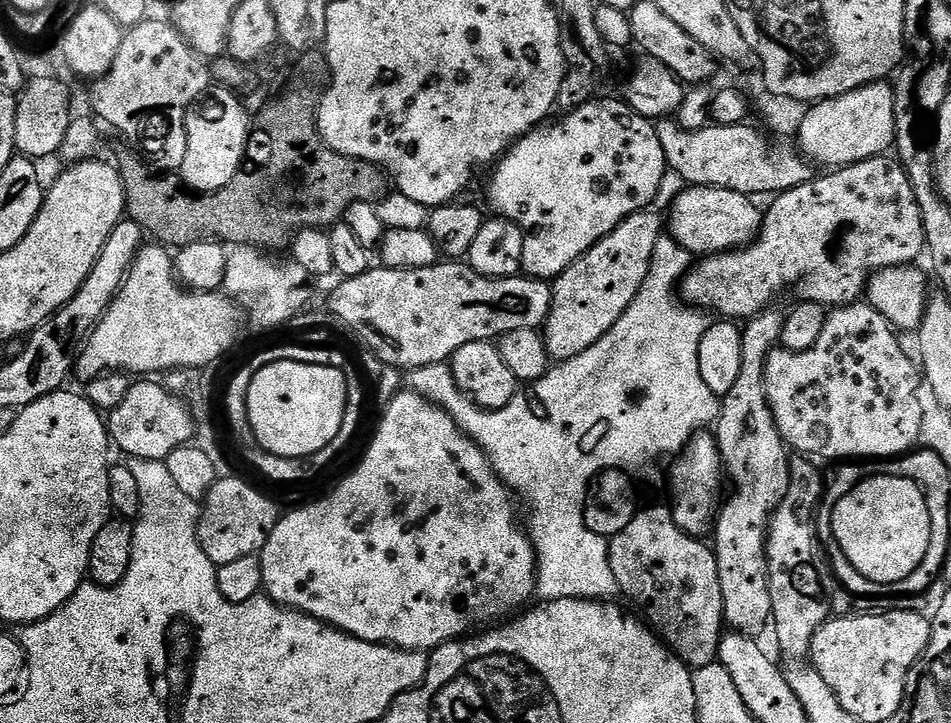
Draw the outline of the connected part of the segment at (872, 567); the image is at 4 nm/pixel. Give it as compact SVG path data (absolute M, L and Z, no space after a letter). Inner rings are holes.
M870 476L865 478L846 498L842 498L831 509L832 529L836 545L846 554L846 558L870 582L875 584L897 584L910 580L922 558L930 555L930 510L926 510L926 498L922 490L910 478L901 476Z

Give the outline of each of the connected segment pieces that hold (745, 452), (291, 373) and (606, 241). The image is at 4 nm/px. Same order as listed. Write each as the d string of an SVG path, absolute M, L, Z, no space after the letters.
M776 310L762 312L743 325L742 370L734 390L722 397L720 416L714 425L716 445L729 481L736 483L732 497L725 499L714 521L718 582L722 586L725 625L744 636L759 637L772 619L768 581L768 521L790 486L790 449L772 417L764 393L764 364L780 343L785 317Z
M275 361L262 366L250 384L249 426L256 441L275 456L312 456L340 433L347 401L346 378L342 378L339 366Z
M652 210L635 212L620 223L609 236L596 243L586 255L575 260L561 276L551 281L552 305L550 314L544 319L542 335L548 355L553 361L569 360L582 354L582 350L590 350L590 346L594 346L594 342L603 338L612 329L614 322L622 318L626 306L634 302L634 294L638 294L642 282L646 282L646 270L650 270L654 246L660 235L662 235L661 217L659 220Z

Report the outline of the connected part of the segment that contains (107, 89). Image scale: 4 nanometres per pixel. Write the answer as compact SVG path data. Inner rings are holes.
M147 18L124 32L120 53L118 58L114 58L108 75L99 77L93 83L96 85L92 88L92 108L101 121L104 119L110 127L117 128L126 139L136 140L135 147L145 157L152 156L151 163L157 169L178 170L186 159L186 110L213 83L208 66L209 61L184 40L171 22Z

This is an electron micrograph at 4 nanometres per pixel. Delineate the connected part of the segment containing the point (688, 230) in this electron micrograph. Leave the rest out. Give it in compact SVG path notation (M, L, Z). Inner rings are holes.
M685 187L684 191L672 201L667 209L666 232L672 239L678 242L688 252L697 257L716 256L719 252L731 252L735 249L751 244L760 233L762 223L761 209L756 209L757 201L751 196L744 196L741 192L735 192L729 188L697 188Z

